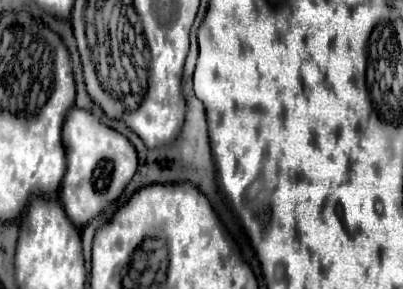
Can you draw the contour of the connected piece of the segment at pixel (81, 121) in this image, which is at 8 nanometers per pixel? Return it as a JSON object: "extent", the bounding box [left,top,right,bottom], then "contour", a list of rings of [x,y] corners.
{"extent":[61,108,137,228],"contour":[[[79,108],[67,114],[63,124],[63,146],[67,154],[67,172],[61,184],[61,204],[71,222],[83,228],[121,196],[137,170],[137,152],[123,134],[107,128],[93,114]]]}

